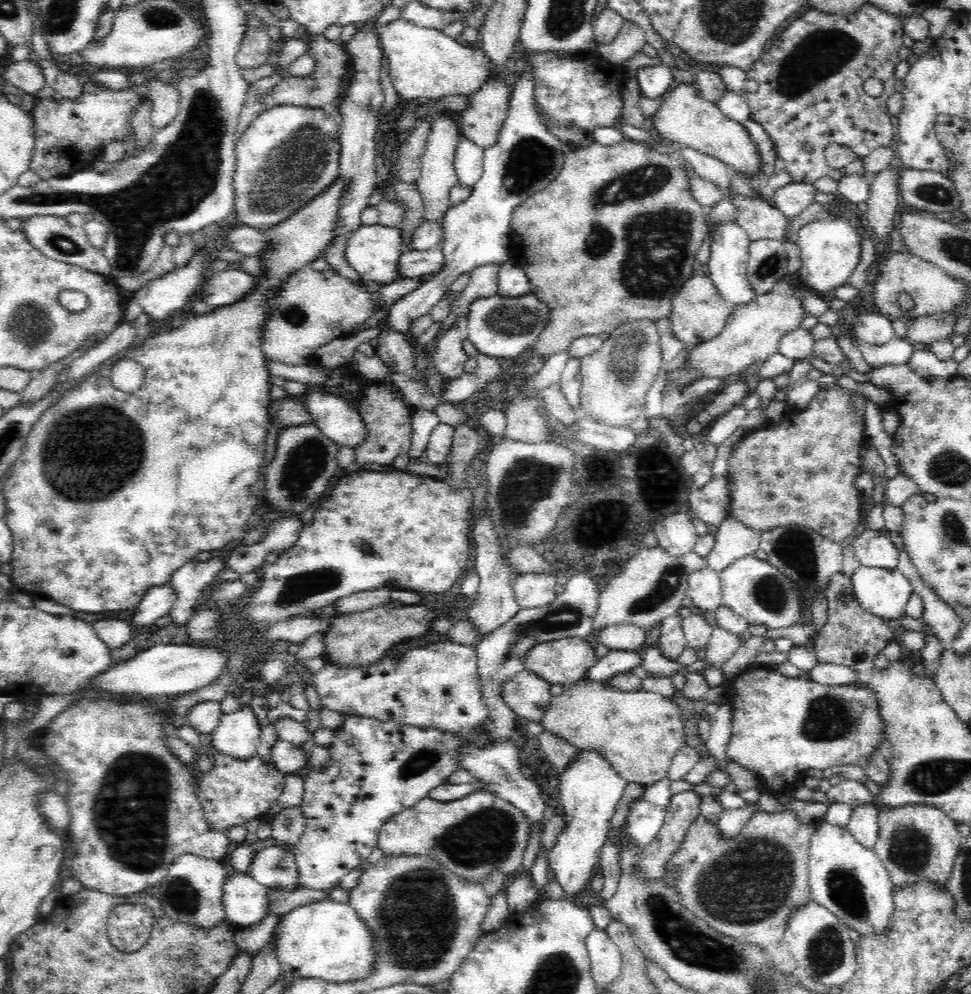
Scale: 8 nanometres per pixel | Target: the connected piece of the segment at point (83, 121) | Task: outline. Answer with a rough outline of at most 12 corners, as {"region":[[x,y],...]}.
{"region":[[88,78],[76,100],[36,99],[31,170],[88,169],[134,136],[138,93]]}

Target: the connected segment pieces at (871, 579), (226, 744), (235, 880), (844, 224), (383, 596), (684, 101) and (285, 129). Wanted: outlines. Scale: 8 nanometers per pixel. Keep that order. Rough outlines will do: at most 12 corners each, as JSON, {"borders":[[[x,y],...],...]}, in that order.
{"borders":[[[860,565],[851,576],[862,608],[882,618],[906,613],[913,592],[898,568]],[[250,706],[223,714],[212,747],[236,758],[257,753],[261,728]],[[235,872],[224,886],[226,918],[237,929],[268,916],[266,886]],[[846,216],[805,224],[796,244],[802,286],[846,285],[862,254]],[[390,585],[336,598],[336,614],[349,615],[390,603]],[[670,87],[651,123],[662,139],[718,158],[731,172],[762,161],[743,123]],[[276,105],[236,141],[234,213],[291,217],[339,175],[339,124]]]}

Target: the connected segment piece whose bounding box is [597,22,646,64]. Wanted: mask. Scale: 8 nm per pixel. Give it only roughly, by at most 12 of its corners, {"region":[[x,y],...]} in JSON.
{"region":[[625,22],[610,44],[597,44],[597,53],[620,64],[642,50],[646,35]]}

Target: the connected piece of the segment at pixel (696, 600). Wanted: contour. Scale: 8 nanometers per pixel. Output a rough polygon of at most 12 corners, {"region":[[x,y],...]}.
{"region":[[709,566],[692,572],[687,596],[714,612],[722,605],[720,577]]}

